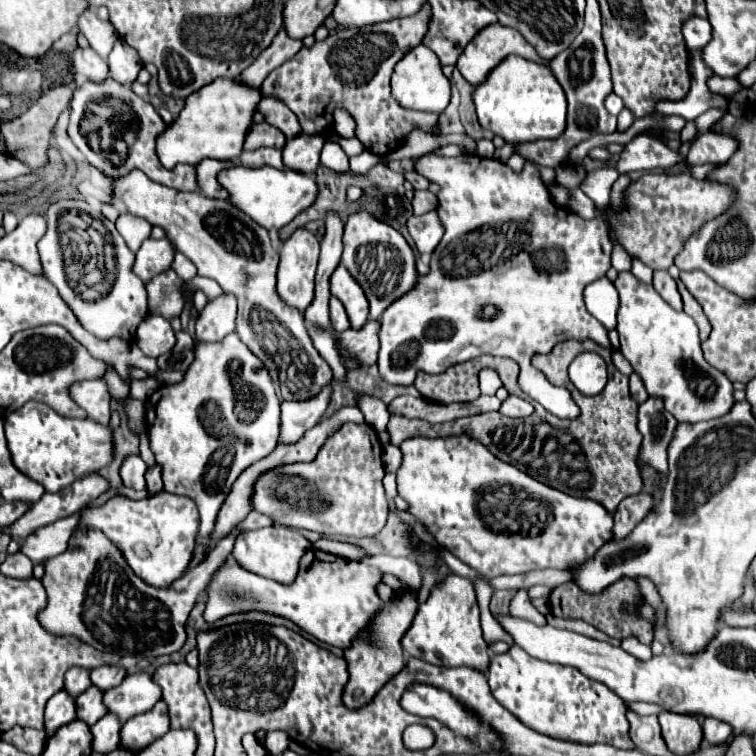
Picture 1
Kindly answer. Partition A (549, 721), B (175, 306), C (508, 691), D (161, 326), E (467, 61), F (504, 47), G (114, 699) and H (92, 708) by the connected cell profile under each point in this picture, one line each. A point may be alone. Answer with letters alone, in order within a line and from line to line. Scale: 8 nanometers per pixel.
A C
B
D
E F
G
H

